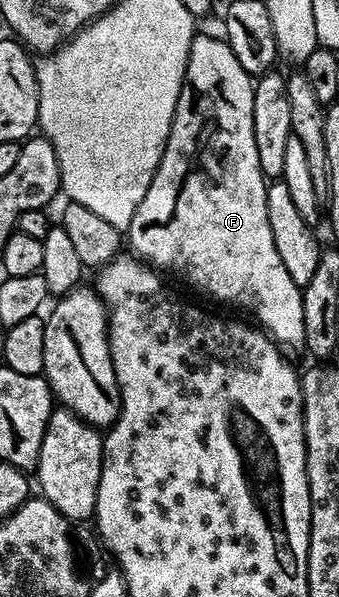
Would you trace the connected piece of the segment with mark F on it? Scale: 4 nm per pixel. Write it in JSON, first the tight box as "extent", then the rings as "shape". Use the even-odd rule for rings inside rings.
{"extent":[127,35,305,353],"shape":[[[194,35],[167,146],[155,178],[151,178],[151,186],[147,186],[147,194],[143,194],[139,210],[135,210],[135,218],[131,218],[127,244],[154,269],[165,274],[178,272],[191,287],[206,292],[211,299],[250,312],[252,319],[278,346],[290,353],[300,353],[305,347],[303,290],[295,286],[283,267],[279,250],[275,250],[271,222],[267,222],[267,178],[261,173],[255,150],[254,83],[254,77],[239,66],[239,58],[235,58],[235,50],[231,50],[228,40]]]}

